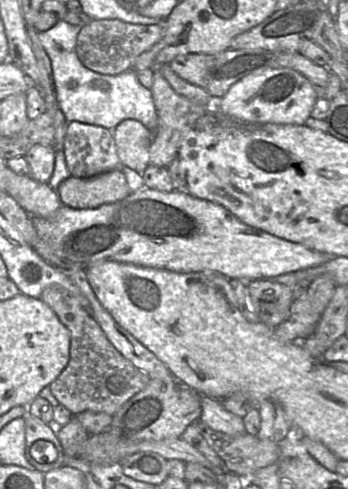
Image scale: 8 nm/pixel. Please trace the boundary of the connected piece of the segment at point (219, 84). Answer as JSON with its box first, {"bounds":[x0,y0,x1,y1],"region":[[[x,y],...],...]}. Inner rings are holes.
{"bounds":[157,49,329,106],"region":[[[227,49],[214,54],[190,53],[176,56],[169,64],[157,68],[173,90],[194,102],[218,106],[219,100],[241,78],[267,69],[291,68],[305,76],[318,98],[325,98],[329,68],[319,66],[300,53],[270,52],[262,49]]]}

